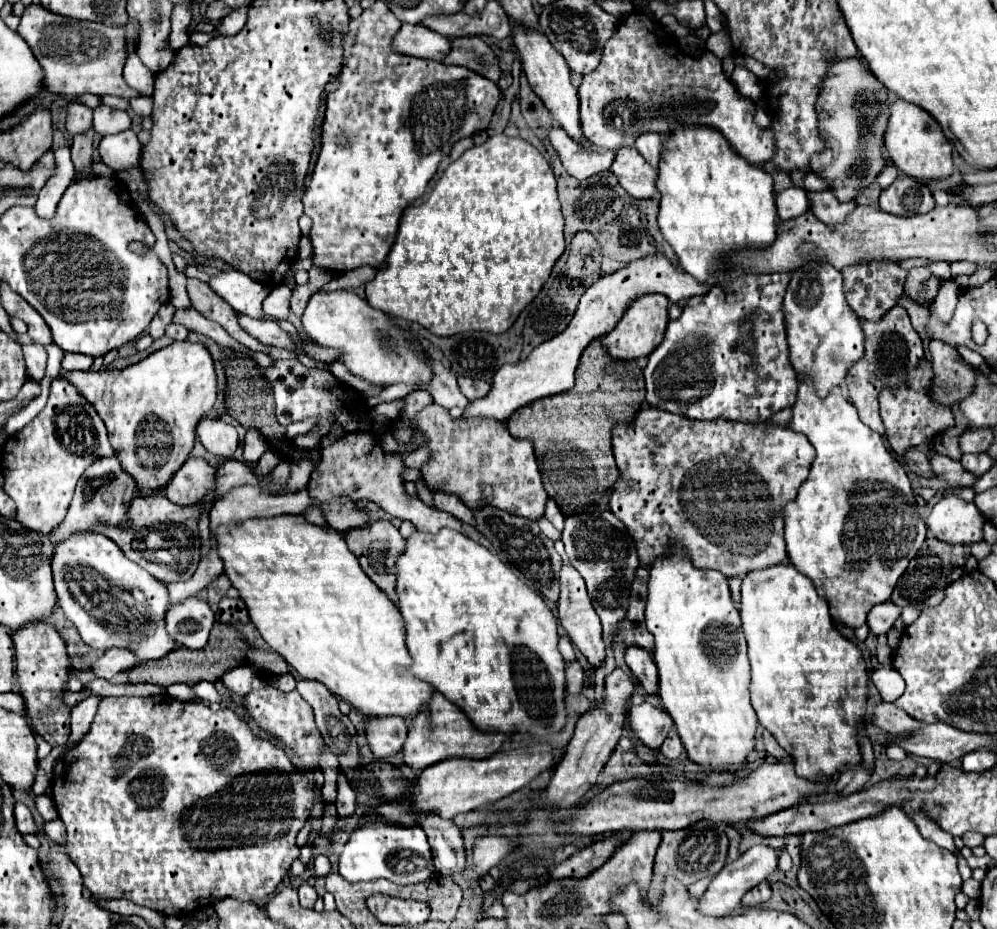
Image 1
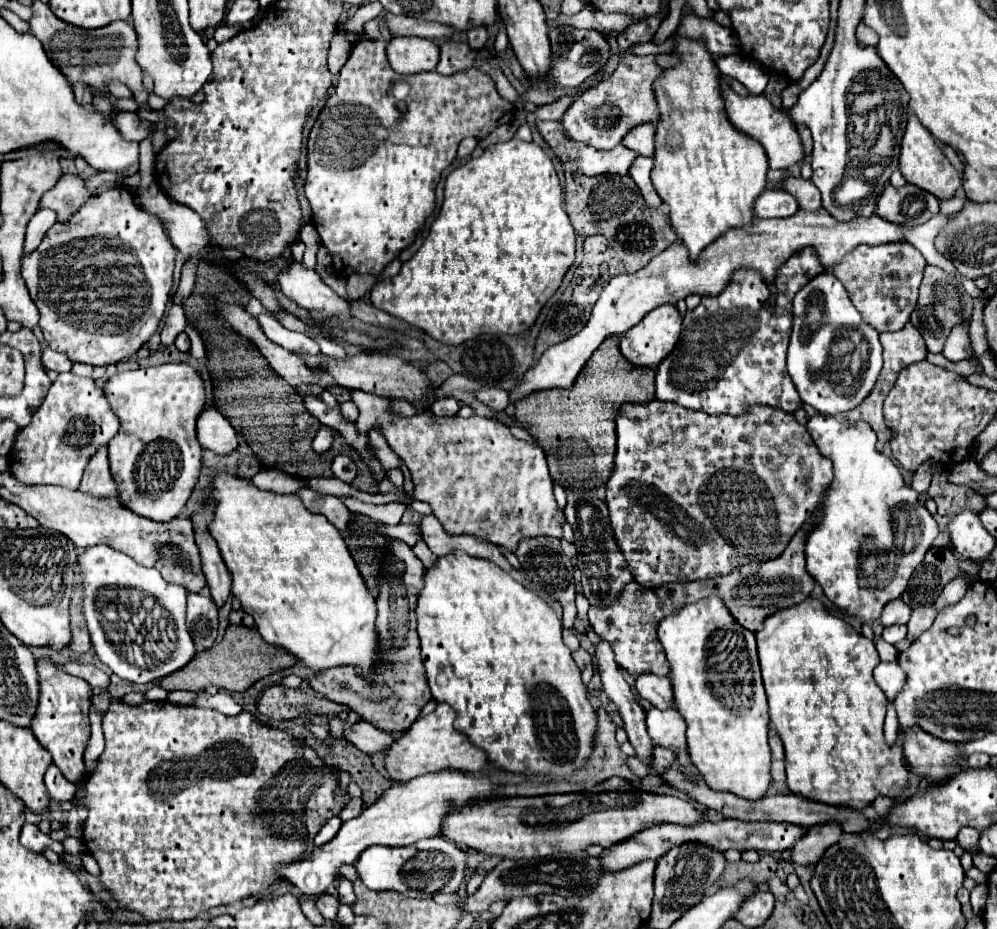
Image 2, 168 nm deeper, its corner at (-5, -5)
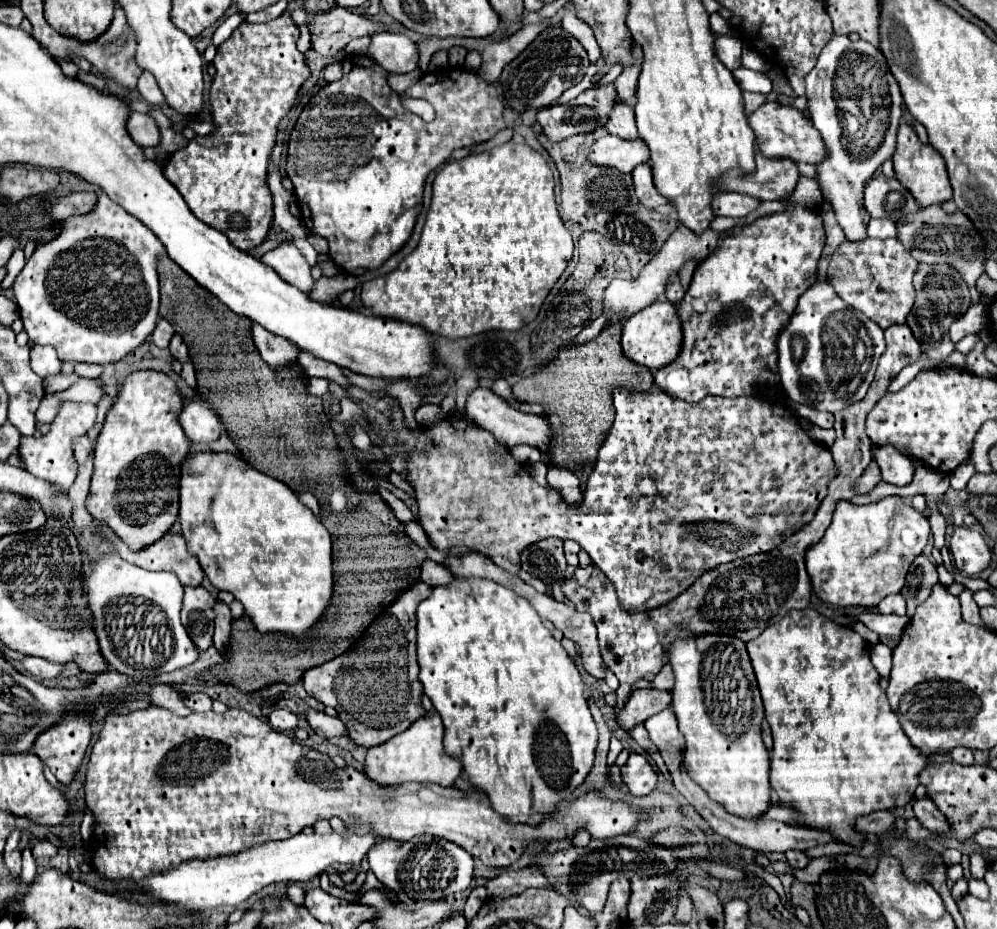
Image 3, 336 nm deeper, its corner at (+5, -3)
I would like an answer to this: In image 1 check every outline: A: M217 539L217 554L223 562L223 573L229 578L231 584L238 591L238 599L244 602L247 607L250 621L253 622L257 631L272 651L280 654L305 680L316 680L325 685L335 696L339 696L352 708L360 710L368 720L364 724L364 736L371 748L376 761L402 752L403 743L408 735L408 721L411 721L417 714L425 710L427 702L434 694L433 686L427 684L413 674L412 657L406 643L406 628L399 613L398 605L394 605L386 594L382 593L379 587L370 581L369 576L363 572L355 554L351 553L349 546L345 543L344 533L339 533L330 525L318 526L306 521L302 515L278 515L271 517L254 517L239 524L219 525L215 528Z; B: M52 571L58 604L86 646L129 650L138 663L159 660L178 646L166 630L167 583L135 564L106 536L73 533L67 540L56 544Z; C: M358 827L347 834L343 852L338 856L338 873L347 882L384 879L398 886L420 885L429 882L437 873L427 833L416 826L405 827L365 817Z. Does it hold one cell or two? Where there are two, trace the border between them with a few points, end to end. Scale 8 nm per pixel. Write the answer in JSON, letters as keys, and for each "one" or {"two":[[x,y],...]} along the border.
{"A":{"two":[[368,717],[401,715],[407,721]]},"B":"one","C":"one"}

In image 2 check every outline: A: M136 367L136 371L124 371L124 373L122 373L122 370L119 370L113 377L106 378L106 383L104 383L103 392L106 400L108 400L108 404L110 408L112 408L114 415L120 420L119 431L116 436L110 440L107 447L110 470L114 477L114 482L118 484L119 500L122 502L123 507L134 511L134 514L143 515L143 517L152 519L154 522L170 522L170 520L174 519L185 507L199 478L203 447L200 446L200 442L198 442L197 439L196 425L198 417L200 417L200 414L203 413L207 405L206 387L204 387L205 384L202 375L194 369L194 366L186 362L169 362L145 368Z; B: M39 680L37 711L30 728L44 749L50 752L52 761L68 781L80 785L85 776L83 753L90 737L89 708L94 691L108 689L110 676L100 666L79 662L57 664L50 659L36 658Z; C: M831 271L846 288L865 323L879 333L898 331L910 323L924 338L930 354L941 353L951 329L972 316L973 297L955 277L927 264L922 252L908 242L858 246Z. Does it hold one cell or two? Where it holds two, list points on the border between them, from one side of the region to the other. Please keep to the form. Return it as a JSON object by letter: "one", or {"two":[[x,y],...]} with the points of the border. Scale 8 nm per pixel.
{"A":"one","B":{"two":[[62,665],[61,668],[63,670],[81,677],[94,690]]},"C":{"two":[[926,263],[918,286],[918,296],[909,314],[909,322]]}}

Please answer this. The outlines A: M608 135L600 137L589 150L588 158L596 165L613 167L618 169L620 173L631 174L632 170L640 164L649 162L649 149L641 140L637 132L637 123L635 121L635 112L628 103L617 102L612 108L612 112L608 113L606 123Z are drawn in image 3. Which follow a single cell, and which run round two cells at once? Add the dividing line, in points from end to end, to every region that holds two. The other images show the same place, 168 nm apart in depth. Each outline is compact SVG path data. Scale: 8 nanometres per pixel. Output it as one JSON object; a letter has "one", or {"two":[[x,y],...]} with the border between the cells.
{"A":{"two":[[609,134],[632,139],[638,137]]}}

